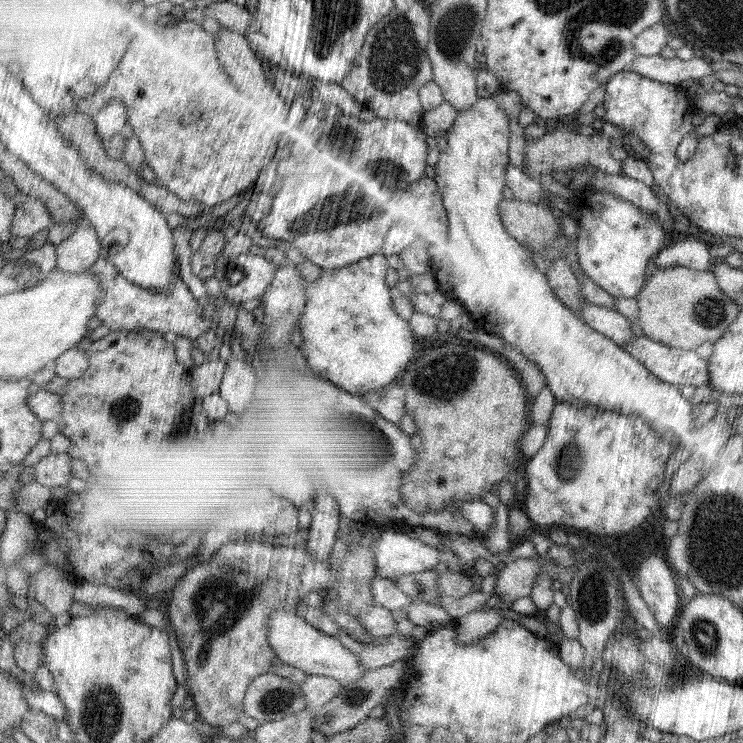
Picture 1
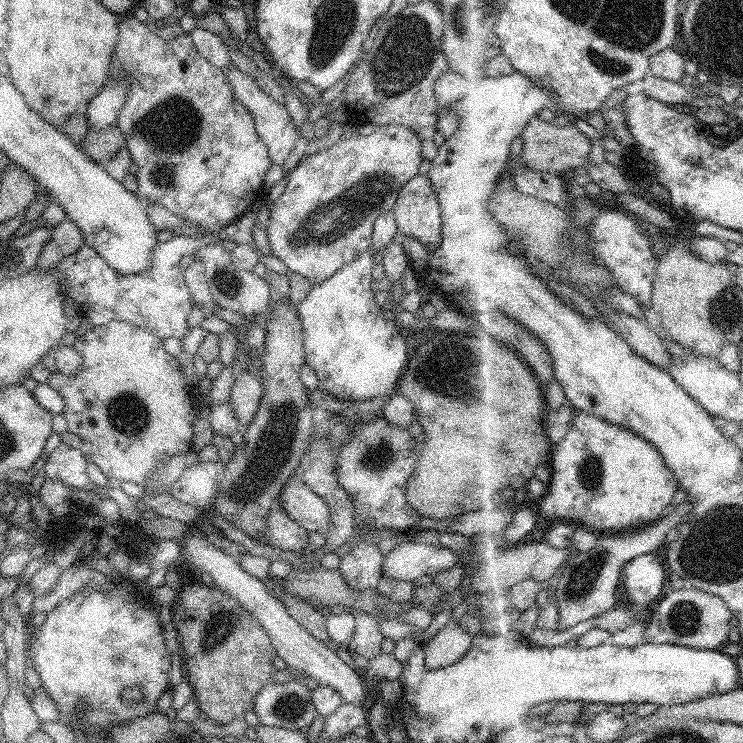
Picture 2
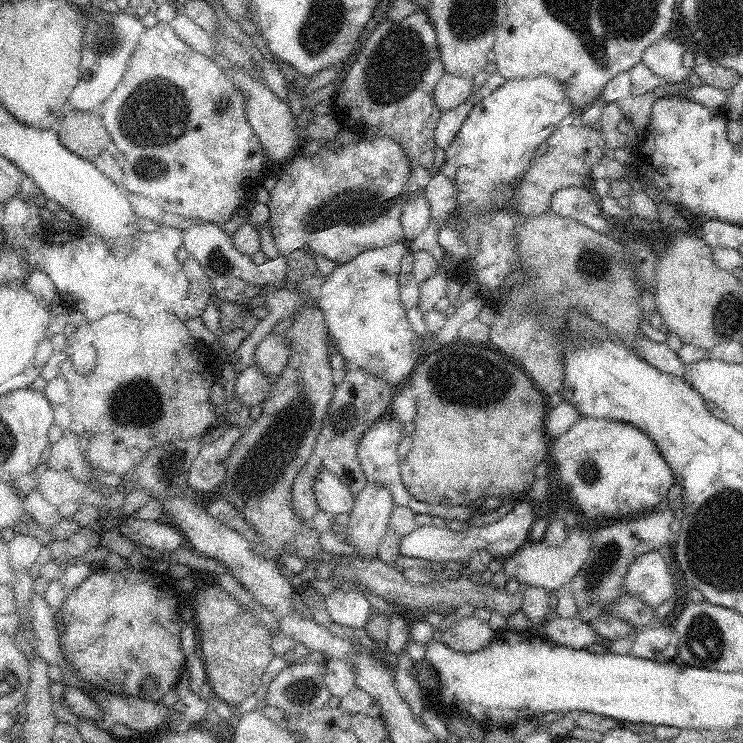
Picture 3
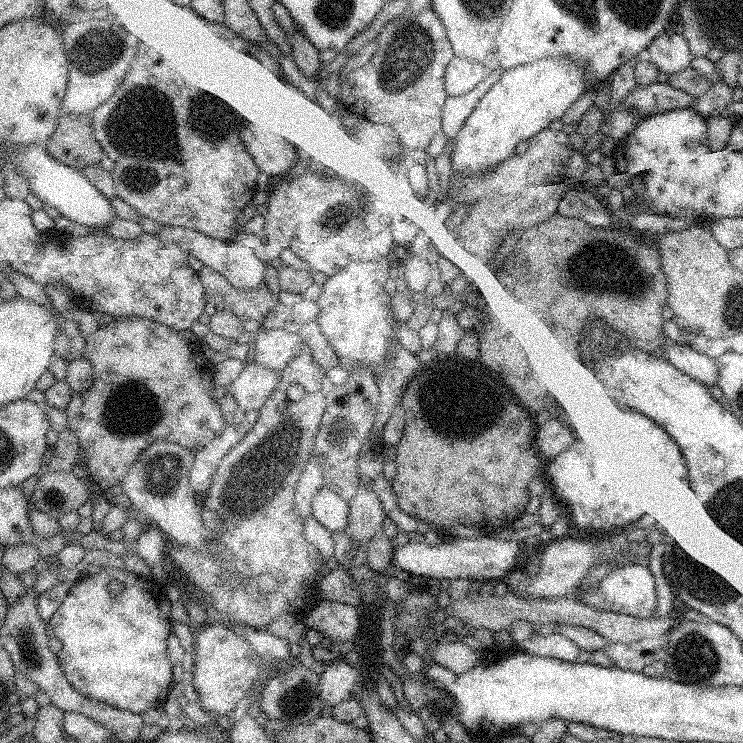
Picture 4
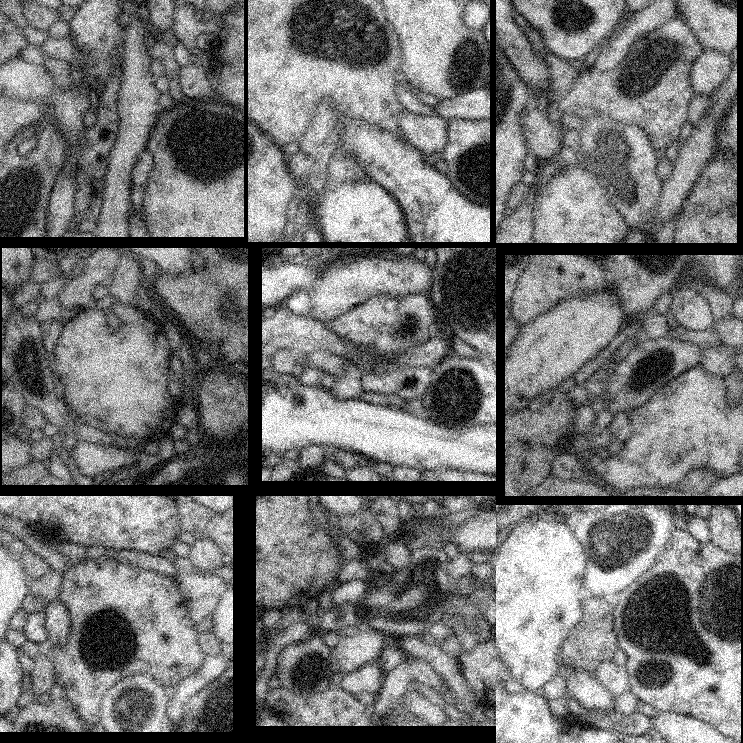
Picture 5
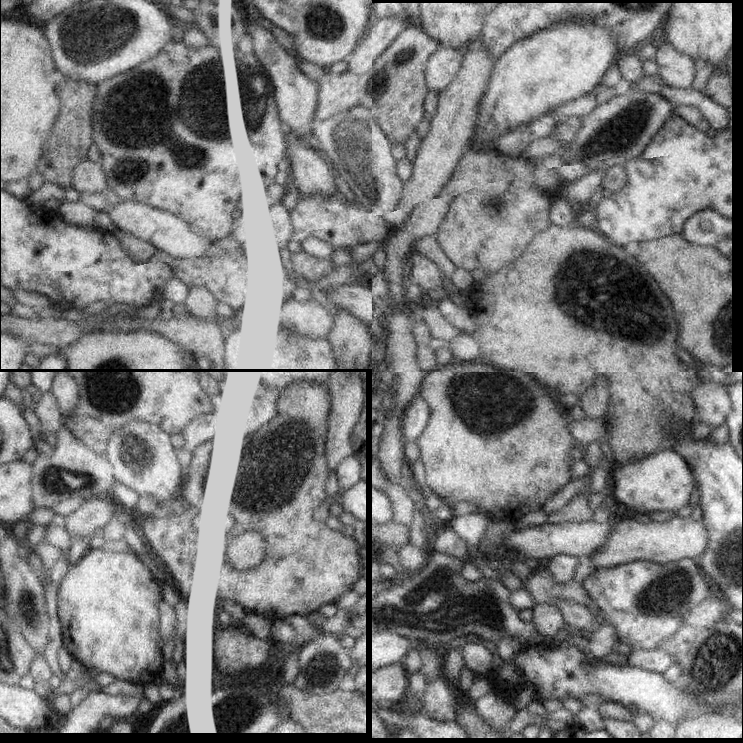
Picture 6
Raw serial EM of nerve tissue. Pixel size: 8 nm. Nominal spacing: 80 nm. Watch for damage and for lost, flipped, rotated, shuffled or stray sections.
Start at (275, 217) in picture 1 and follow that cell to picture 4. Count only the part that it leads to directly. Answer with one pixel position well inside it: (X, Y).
(314, 221)

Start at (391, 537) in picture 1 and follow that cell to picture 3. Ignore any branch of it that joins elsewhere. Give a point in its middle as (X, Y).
(437, 544)

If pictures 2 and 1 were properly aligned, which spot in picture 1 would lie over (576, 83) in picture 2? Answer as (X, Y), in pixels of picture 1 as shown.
(562, 81)

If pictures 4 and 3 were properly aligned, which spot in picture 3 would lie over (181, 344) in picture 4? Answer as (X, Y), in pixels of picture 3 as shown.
(187, 336)

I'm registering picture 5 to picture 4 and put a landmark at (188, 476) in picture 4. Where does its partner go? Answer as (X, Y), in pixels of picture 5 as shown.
(164, 711)

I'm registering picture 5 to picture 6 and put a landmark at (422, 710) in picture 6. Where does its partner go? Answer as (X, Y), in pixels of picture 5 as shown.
(401, 704)

